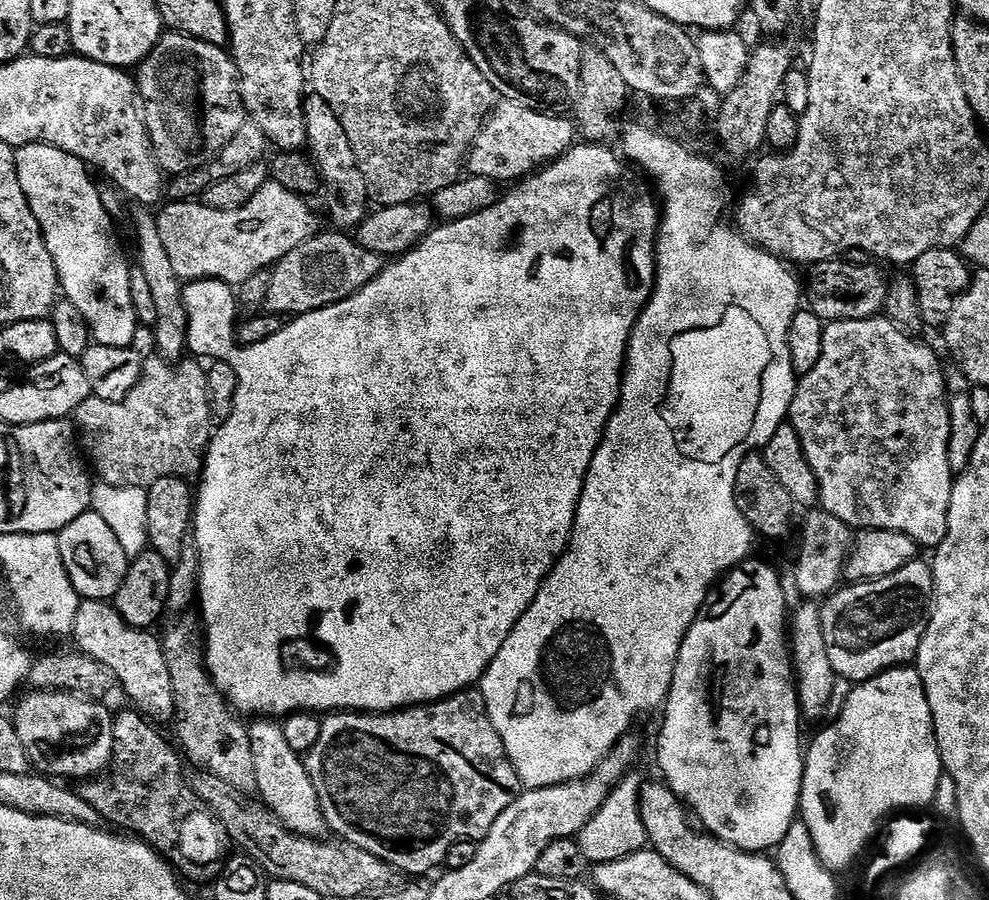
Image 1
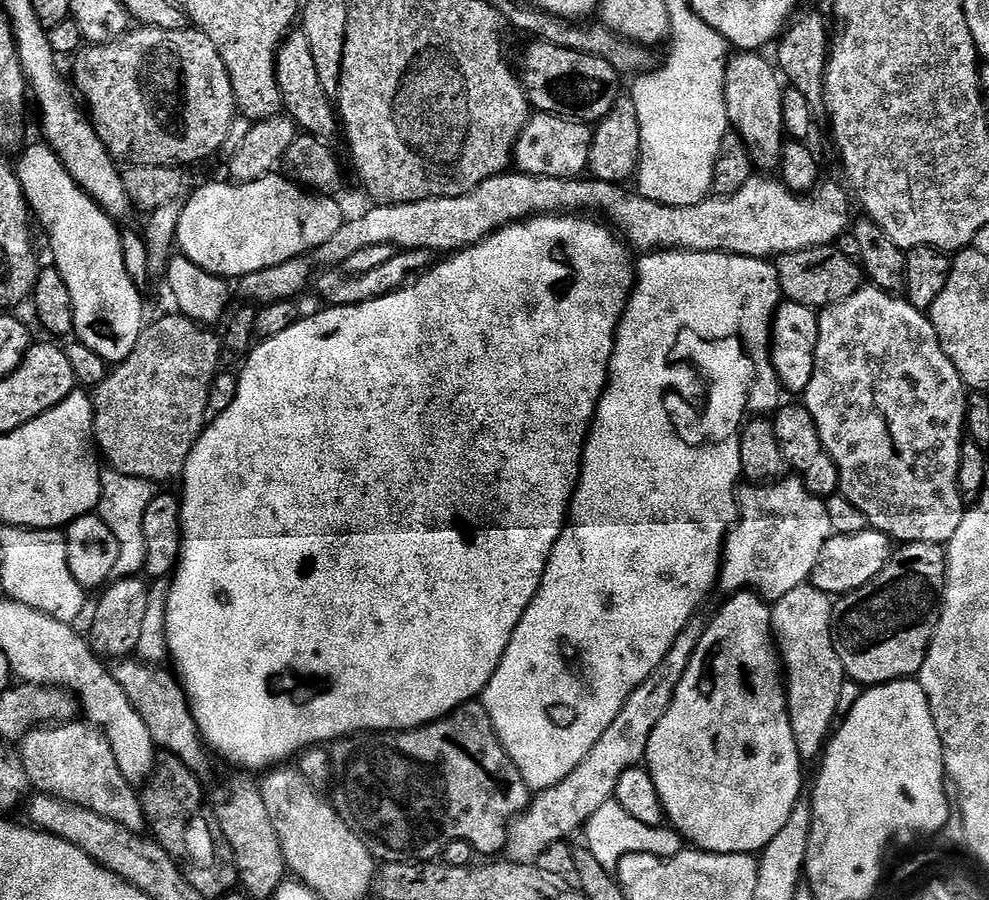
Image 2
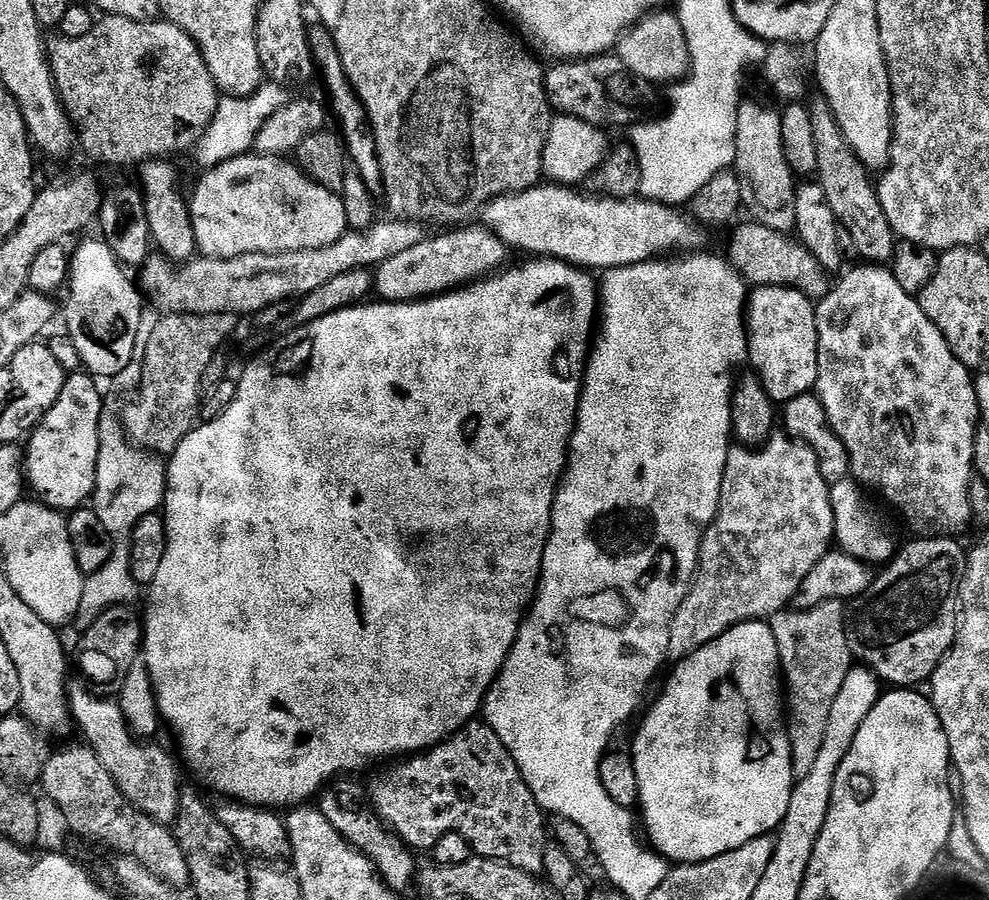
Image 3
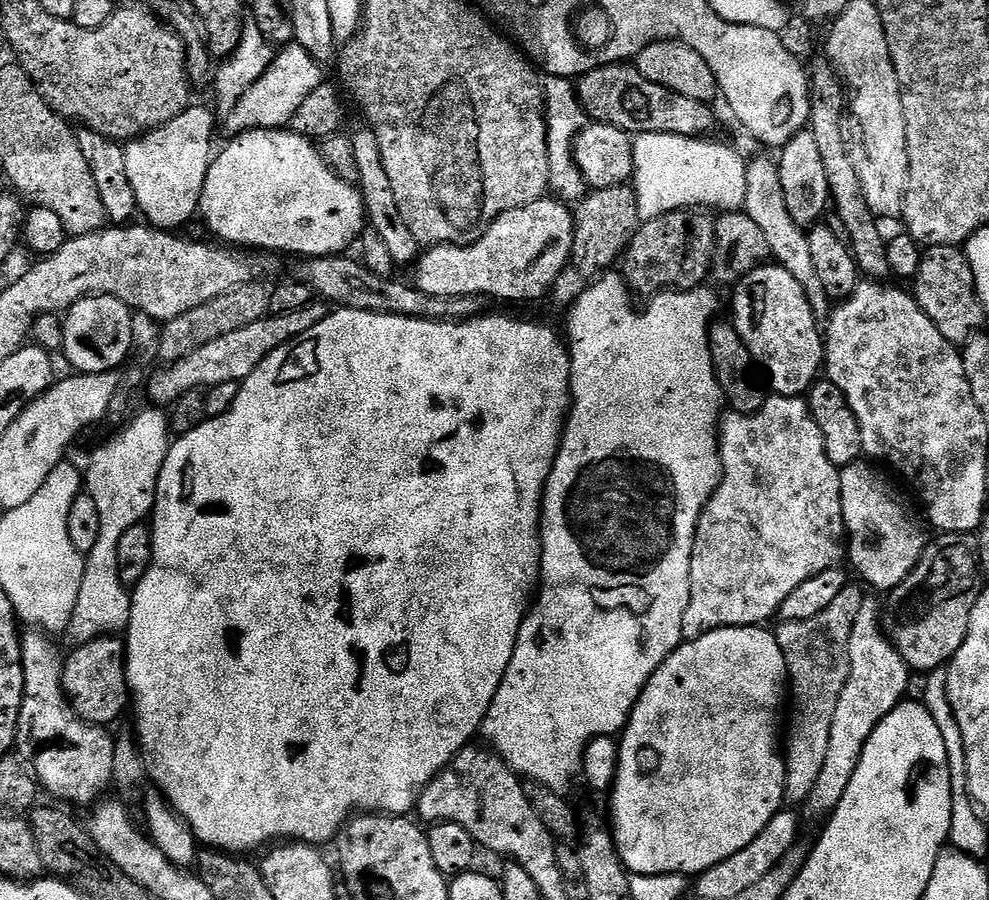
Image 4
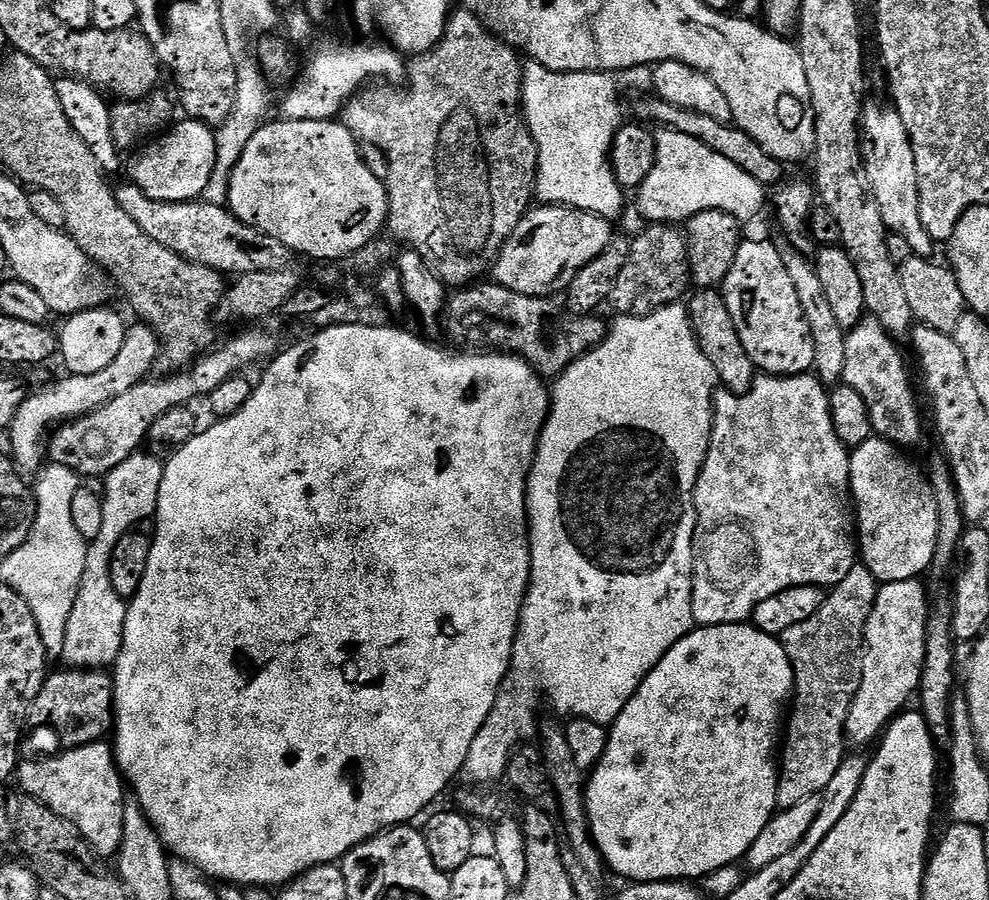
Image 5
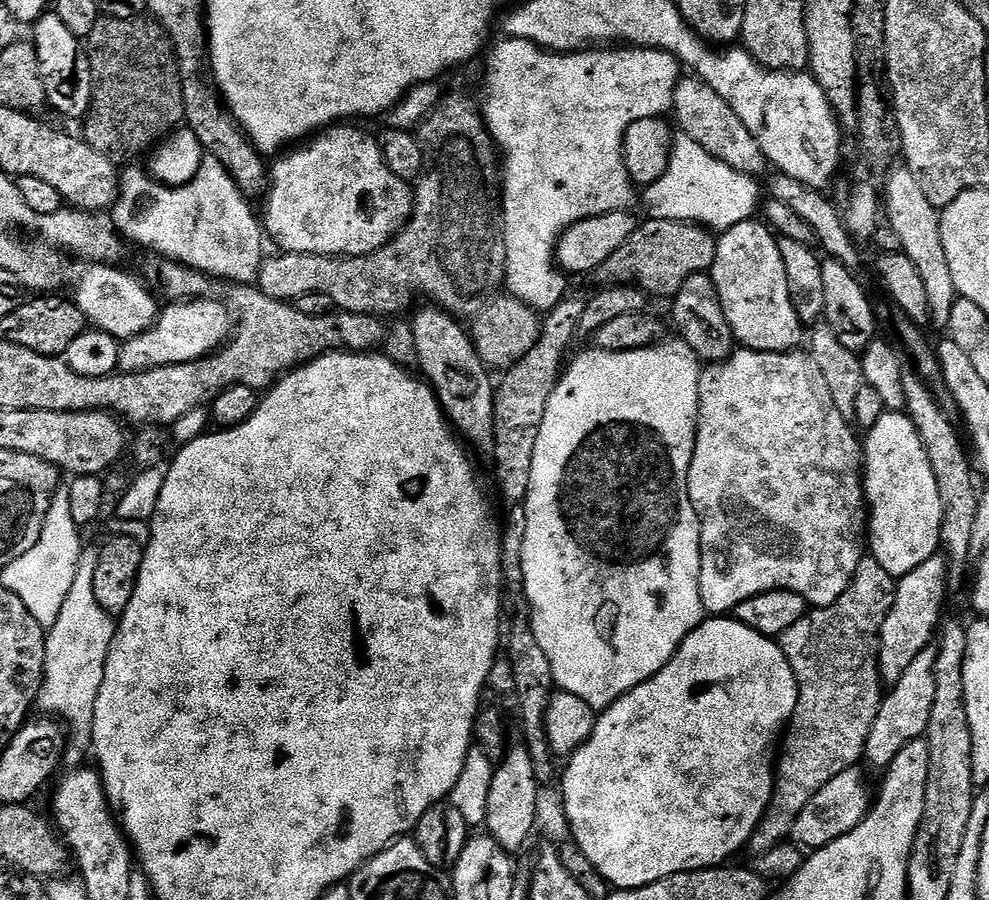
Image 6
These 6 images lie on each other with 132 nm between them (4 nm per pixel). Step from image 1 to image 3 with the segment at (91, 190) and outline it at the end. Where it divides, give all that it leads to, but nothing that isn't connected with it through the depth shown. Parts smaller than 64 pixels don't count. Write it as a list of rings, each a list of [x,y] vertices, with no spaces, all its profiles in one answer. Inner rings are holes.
[[[103,239],[88,240],[71,253],[68,301],[64,308],[62,304],[62,320],[64,316],[66,334],[78,350],[81,365],[96,378],[119,378],[134,358],[137,325],[146,300],[126,273]]]

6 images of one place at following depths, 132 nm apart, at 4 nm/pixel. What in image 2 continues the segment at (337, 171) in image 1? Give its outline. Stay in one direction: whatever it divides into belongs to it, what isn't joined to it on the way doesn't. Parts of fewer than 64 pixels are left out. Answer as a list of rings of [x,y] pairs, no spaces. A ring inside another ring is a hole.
[[[293,30],[284,37],[280,49],[276,51],[276,77],[278,90],[282,94],[283,111],[291,116],[297,129],[319,140],[332,142],[338,136],[338,112],[333,97],[326,94],[318,78],[318,70],[304,31]]]

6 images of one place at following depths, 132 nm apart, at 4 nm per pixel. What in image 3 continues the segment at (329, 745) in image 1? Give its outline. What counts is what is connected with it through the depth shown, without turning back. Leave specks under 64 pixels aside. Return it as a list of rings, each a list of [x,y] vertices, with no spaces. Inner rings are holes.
[[[477,718],[471,720],[470,723],[458,729],[455,736],[449,736],[447,740],[443,740],[440,744],[436,744],[423,752],[409,755],[407,758],[401,759],[399,762],[393,764],[396,764],[393,768],[384,768],[381,772],[373,774],[372,781],[369,782],[368,788],[366,784],[366,792],[367,795],[368,792],[372,795],[370,804],[376,815],[379,816],[397,836],[401,836],[409,848],[413,850],[419,850],[419,848],[431,850],[434,846],[434,842],[438,842],[438,838],[442,838],[442,834],[457,832],[458,834],[462,834],[462,838],[466,838],[466,842],[470,842],[470,846],[475,855],[485,856],[491,860],[501,860],[523,872],[531,872],[533,874],[543,873],[544,850],[546,847],[546,841],[544,841],[544,836],[546,840],[545,813],[538,806],[534,794],[530,794],[530,790],[526,786],[526,782],[522,778],[522,774],[510,754],[510,750],[506,750],[506,746],[502,746],[502,738],[498,738],[498,734],[495,730],[488,724],[485,724],[483,719]]]

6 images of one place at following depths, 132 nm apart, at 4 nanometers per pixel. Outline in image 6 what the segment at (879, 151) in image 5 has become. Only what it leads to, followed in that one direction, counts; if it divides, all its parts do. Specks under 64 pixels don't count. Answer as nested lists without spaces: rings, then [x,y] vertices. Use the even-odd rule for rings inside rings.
[[[907,166],[889,171],[886,179],[888,185],[882,188],[882,196],[886,201],[886,224],[893,227],[902,238],[901,252],[906,254],[906,258],[910,258],[910,262],[914,262],[914,266],[918,266],[918,274],[922,274],[926,298],[930,298],[931,323],[937,324],[940,330],[947,329],[950,310],[954,310],[954,302],[958,297],[954,277],[950,275],[950,262],[946,262],[946,246],[942,246],[940,212],[930,202],[930,198],[922,194],[918,178],[914,178]]]

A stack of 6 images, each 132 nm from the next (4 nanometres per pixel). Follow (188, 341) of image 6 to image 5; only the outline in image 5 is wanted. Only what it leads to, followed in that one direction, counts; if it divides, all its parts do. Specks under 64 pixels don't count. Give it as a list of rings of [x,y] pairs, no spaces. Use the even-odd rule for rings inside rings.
[[[147,323],[136,324],[133,328],[131,325],[124,333],[122,350],[118,350],[118,358],[114,358],[110,366],[105,366],[103,370],[98,370],[94,374],[65,375],[65,380],[56,380],[33,396],[32,393],[25,395],[10,429],[10,437],[12,436],[10,456],[17,469],[24,474],[39,473],[46,460],[46,433],[49,429],[74,420],[77,416],[90,414],[106,402],[118,398],[118,394],[126,394],[130,386],[138,386],[141,380],[153,371],[159,352],[160,341]]]

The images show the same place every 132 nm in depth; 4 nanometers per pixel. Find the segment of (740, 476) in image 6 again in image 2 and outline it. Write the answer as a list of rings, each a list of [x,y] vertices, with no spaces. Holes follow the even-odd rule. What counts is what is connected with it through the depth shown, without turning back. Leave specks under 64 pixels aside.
[[[795,474],[748,487],[752,488],[741,487],[738,492],[738,519],[724,542],[718,588],[724,594],[747,590],[774,602],[794,586],[811,581],[818,553],[834,534],[830,514],[827,503],[810,494]],[[693,622],[678,634],[674,646],[658,662],[658,670],[626,698],[626,706],[622,706],[622,714],[610,722],[606,734],[594,742],[594,750],[578,762],[578,766],[558,786],[550,786],[544,792],[535,793],[531,797],[528,808],[521,816],[517,816],[508,828],[507,859],[513,864],[535,864],[536,859],[546,850],[546,846],[567,841],[581,831],[588,819],[606,802],[613,799],[618,786],[618,778],[626,774],[626,770],[637,767],[644,760],[650,742],[650,734],[654,734],[654,726],[662,722],[666,710],[670,710],[670,702],[674,702],[674,694],[678,690],[678,682],[682,682],[684,668],[690,662],[694,650],[698,646],[705,625]]]

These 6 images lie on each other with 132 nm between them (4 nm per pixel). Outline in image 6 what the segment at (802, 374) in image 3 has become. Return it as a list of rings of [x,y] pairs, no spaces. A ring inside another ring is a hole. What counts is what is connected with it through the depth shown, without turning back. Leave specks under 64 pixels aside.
[[[751,218],[721,231],[710,275],[722,302],[722,314],[726,314],[726,322],[730,322],[732,338],[737,345],[759,352],[790,352],[801,347],[800,339],[803,336],[805,339],[806,328],[794,310],[794,302],[790,302],[790,286],[786,286],[786,266],[782,266],[780,241],[768,224]]]

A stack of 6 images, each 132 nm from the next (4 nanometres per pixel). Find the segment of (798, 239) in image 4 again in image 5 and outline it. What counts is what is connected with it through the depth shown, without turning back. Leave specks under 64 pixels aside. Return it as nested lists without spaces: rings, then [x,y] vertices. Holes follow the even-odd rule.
[[[796,246],[780,248],[780,257],[786,266],[786,274],[794,282],[794,291],[798,294],[798,302],[802,305],[802,314],[806,314],[806,322],[810,326],[810,334],[814,338],[814,375],[821,384],[835,386],[844,378],[846,366],[846,329],[838,326],[838,317],[826,298],[826,289],[822,287],[822,278],[818,278],[815,263],[803,256]]]

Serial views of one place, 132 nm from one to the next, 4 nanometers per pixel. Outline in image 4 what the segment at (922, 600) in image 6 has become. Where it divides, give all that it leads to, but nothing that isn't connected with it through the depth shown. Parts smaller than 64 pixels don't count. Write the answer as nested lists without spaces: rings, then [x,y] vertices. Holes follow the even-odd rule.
[[[865,598],[862,610],[858,610],[858,618],[854,618],[854,630],[850,634],[850,678],[846,678],[846,686],[842,690],[842,698],[838,698],[838,710],[834,710],[834,726],[830,726],[830,746],[826,746],[826,762],[822,762],[822,774],[818,774],[818,782],[814,782],[814,790],[808,795],[806,809],[812,816],[827,817],[842,802],[842,794],[846,794],[846,786],[850,786],[850,778],[854,778],[854,770],[858,770],[858,762],[870,734],[905,699],[908,692],[908,676],[910,669],[896,647],[882,631],[882,608],[872,598]]]

